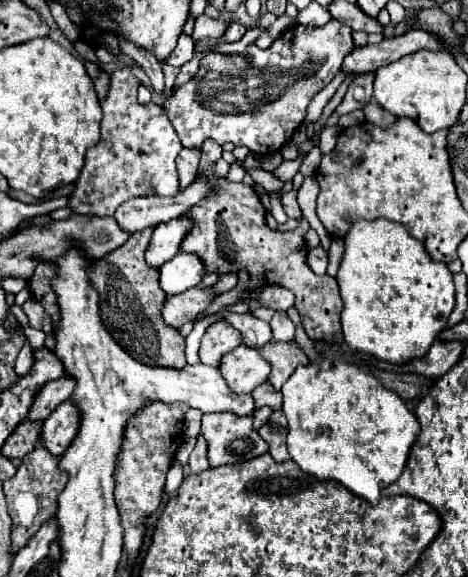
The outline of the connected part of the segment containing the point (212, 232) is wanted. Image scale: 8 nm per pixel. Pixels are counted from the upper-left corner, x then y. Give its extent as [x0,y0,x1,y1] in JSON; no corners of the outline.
[181,140,343,342]

